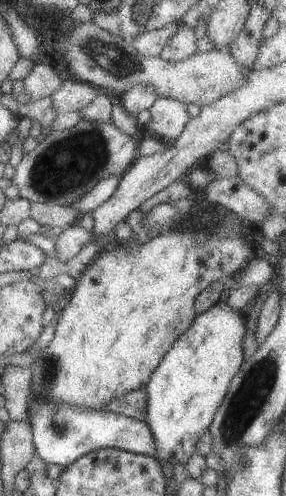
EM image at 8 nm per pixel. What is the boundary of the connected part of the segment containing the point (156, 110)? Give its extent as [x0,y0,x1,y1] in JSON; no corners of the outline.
[143,98,191,144]

